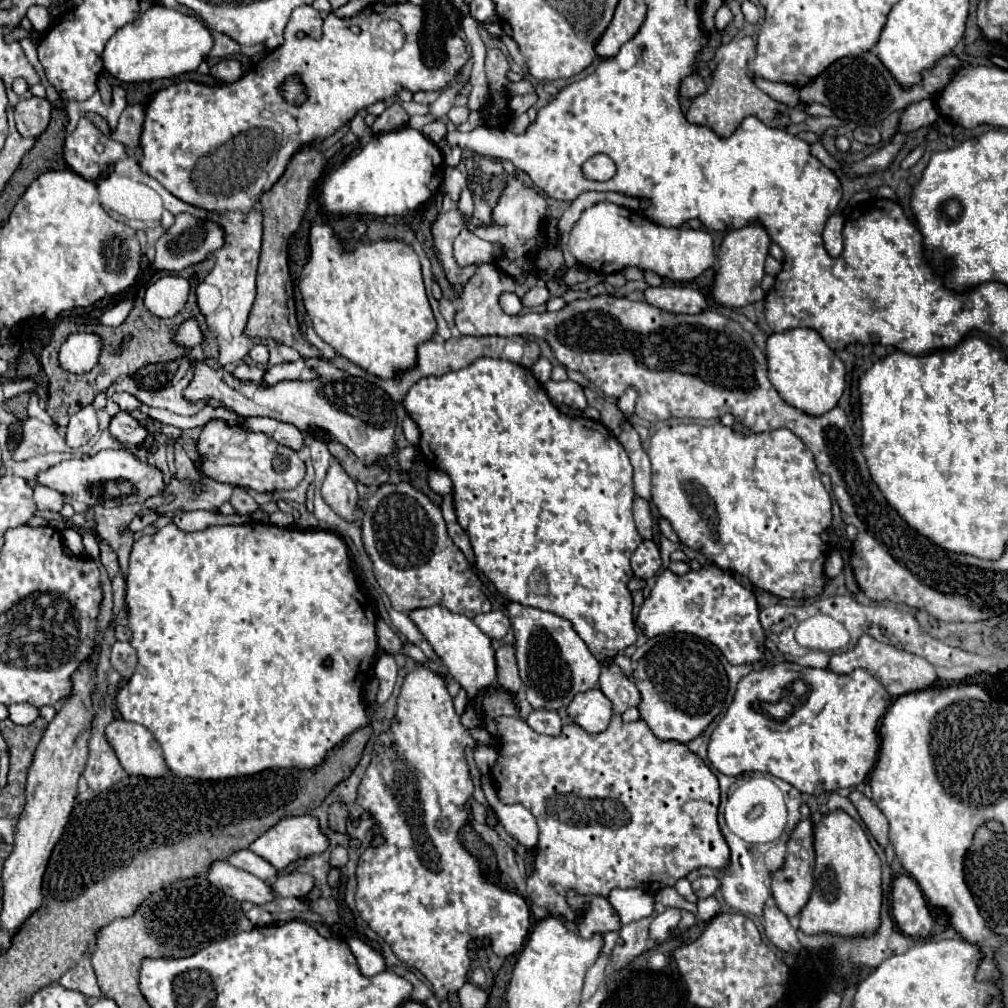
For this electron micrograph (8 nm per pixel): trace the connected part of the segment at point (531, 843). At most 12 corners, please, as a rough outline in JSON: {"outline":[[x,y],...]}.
{"outline":[[488,778],[482,790],[504,830],[528,850],[538,844],[536,818],[522,804],[502,804]]}

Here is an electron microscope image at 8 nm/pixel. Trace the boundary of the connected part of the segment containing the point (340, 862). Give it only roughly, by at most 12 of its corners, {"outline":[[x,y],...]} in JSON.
{"outline":[[338,846],[331,852],[330,866],[341,869],[348,862],[348,851]]}

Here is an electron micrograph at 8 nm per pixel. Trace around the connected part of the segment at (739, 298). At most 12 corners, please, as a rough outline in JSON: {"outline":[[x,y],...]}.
{"outline":[[762,224],[730,230],[718,252],[718,304],[764,300],[770,236]]}

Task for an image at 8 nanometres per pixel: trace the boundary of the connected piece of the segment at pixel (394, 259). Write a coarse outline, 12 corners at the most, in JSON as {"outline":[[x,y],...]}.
{"outline":[[310,228],[316,334],[378,378],[436,332],[402,240]]}

